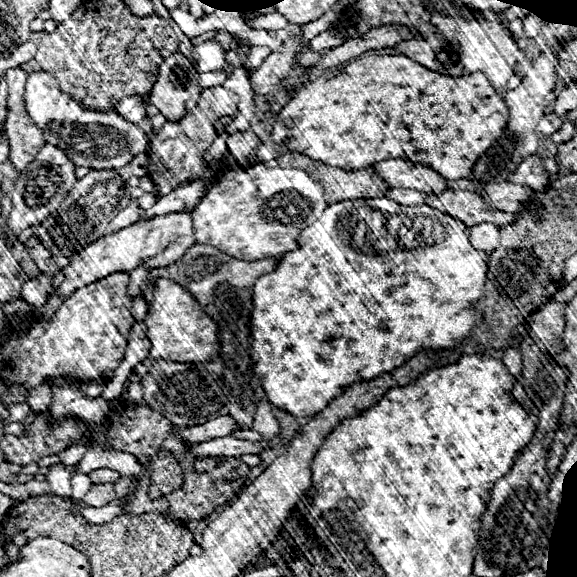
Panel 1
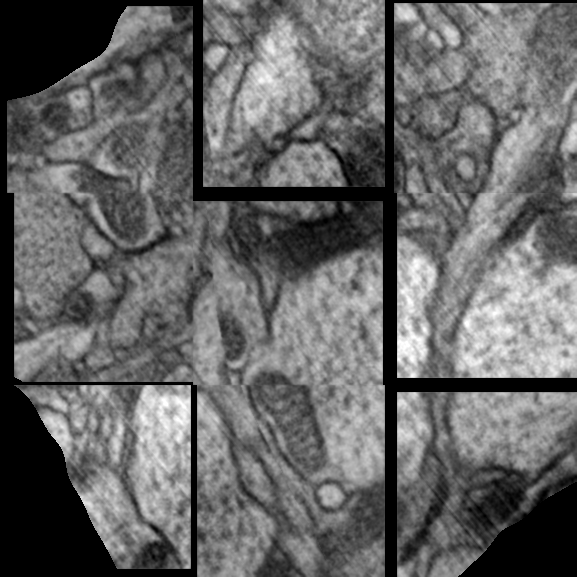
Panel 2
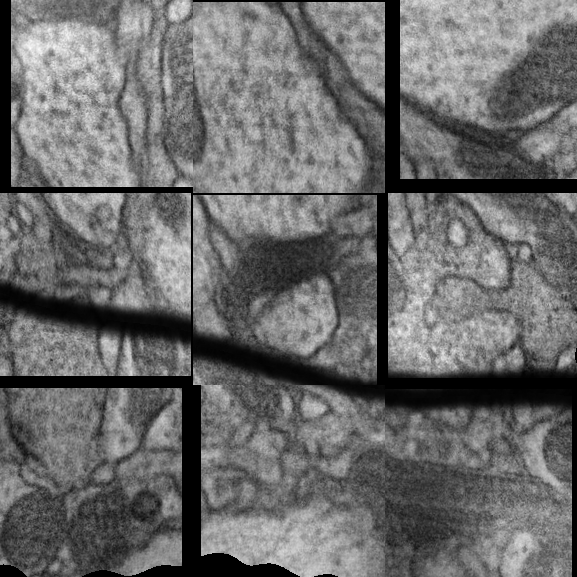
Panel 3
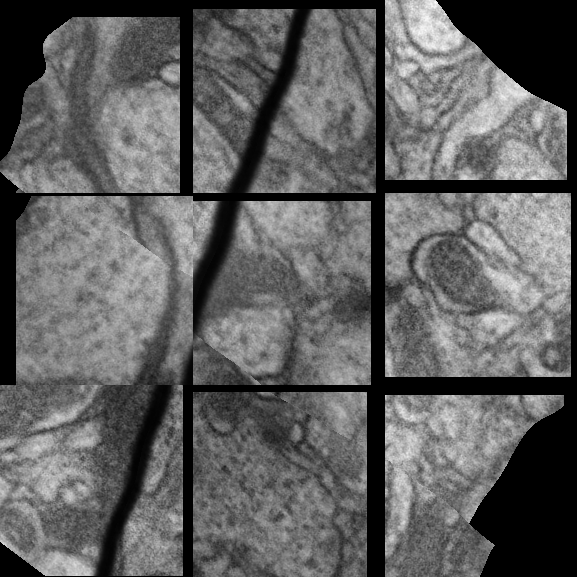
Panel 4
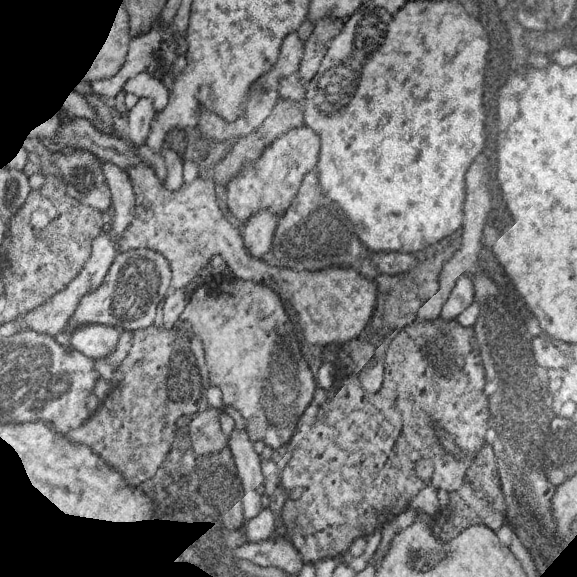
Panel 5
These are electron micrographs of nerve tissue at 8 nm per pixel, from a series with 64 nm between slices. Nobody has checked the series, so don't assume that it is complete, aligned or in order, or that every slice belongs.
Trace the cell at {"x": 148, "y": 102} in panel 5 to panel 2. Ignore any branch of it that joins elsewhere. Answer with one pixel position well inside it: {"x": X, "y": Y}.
{"x": 115, "y": 447}

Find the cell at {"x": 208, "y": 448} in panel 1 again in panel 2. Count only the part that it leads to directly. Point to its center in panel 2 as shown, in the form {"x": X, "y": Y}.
{"x": 438, "y": 192}

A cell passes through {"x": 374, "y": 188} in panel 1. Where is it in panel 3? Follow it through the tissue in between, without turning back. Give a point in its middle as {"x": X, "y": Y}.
{"x": 161, "y": 172}

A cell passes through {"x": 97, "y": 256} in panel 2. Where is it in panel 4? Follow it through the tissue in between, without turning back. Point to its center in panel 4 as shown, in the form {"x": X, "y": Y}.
{"x": 484, "y": 234}

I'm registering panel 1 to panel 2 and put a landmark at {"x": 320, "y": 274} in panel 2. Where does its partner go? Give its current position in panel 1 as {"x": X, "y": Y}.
{"x": 268, "y": 318}

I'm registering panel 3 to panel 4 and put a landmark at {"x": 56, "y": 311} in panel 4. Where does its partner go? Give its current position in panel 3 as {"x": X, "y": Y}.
{"x": 470, "y": 12}

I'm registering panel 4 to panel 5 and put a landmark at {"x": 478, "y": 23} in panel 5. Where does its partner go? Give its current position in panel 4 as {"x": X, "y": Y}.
{"x": 92, "y": 110}

